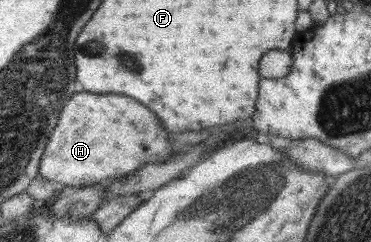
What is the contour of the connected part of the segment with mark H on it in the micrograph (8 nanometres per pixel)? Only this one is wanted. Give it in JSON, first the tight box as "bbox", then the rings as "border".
{"bbox":[39,91,175,188],"border":[[[85,91],[80,93],[72,92],[67,103],[65,103],[65,107],[61,110],[57,127],[53,129],[49,136],[47,145],[45,146],[45,151],[43,152],[40,161],[39,173],[49,181],[56,181],[61,186],[67,185],[73,188],[79,187],[79,185],[89,186],[95,185],[96,183],[107,184],[112,180],[121,179],[124,175],[136,173],[136,171],[146,163],[161,163],[162,161],[169,159],[175,150],[175,145],[175,143],[170,143],[169,135],[167,135],[165,127],[161,127],[161,121],[157,119],[157,115],[155,115],[153,111],[149,111],[145,105],[141,105],[139,101],[129,99],[129,97],[125,97],[125,95],[93,95],[93,93],[85,93]]]}

